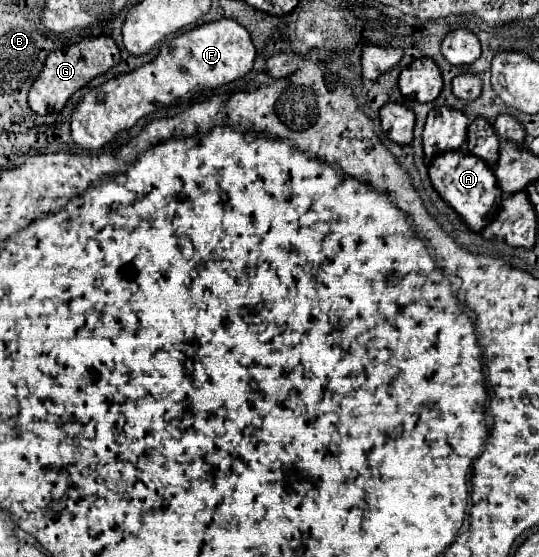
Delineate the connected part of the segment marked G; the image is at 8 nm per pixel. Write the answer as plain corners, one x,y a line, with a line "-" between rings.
107,36
83,38
77,44
63,46
63,48
57,48
55,52
49,52
41,74
35,78
35,84
29,88
29,98
27,98
29,108
37,114
59,112
65,106
65,102
71,98
73,92
77,92
89,80
107,72
115,64
119,64
119,48

